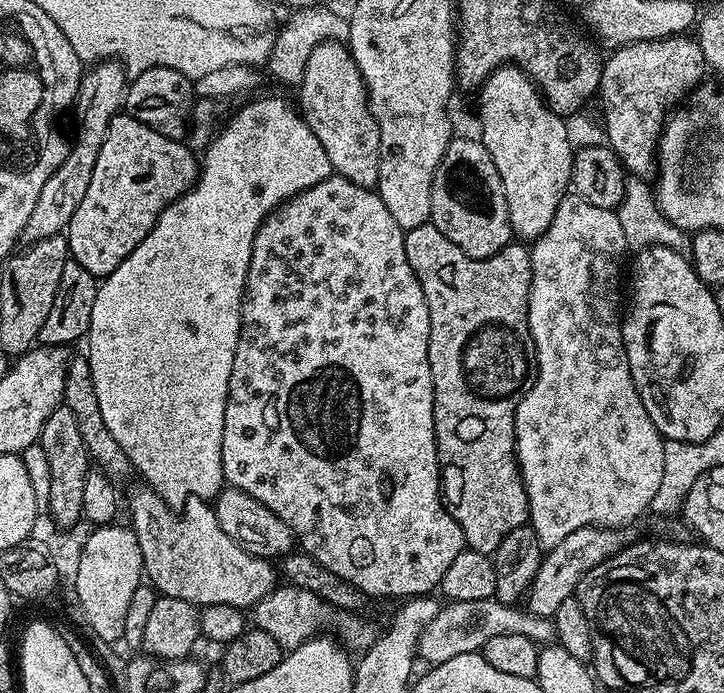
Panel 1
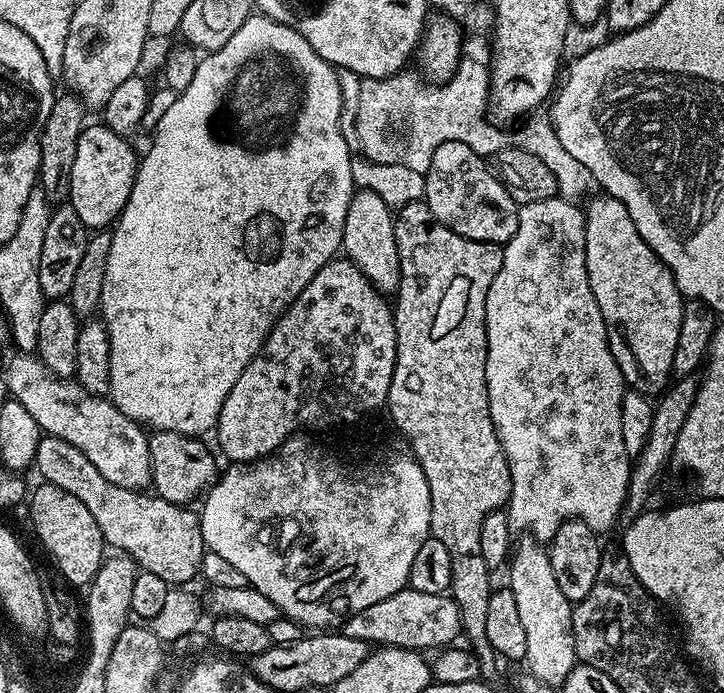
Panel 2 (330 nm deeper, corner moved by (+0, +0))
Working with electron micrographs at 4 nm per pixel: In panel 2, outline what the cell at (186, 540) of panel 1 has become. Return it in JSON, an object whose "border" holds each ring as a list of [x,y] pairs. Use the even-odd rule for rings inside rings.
{"border":[[[19,350],[13,353],[4,364],[4,384],[8,387],[7,395],[11,399],[22,402],[22,406],[26,406],[27,412],[34,417],[34,422],[38,422],[41,433],[62,438],[63,441],[70,442],[71,445],[82,450],[90,462],[97,467],[98,472],[116,486],[140,490],[149,485],[152,467],[149,460],[148,436],[141,425],[130,419],[128,415],[122,414],[109,399],[82,390],[82,386],[76,383],[75,379],[61,378],[46,370],[39,356]]]}

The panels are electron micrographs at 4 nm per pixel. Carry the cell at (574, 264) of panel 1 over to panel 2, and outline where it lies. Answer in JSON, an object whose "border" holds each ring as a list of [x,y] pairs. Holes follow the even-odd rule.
{"border":[[[563,198],[555,200],[543,200],[542,202],[530,202],[520,208],[520,217],[518,218],[518,230],[514,230],[514,234],[503,245],[504,257],[502,258],[502,270],[498,270],[498,274],[494,274],[494,282],[490,282],[490,290],[486,294],[486,330],[488,331],[488,353],[486,354],[486,390],[488,391],[488,401],[490,402],[490,418],[494,422],[494,430],[500,439],[502,450],[506,454],[506,462],[510,466],[510,482],[512,489],[510,490],[510,498],[506,505],[508,520],[512,523],[513,529],[519,530],[521,533],[527,534],[534,540],[547,542],[554,538],[554,534],[558,530],[558,526],[562,526],[565,520],[581,520],[586,522],[586,526],[590,526],[592,531],[597,534],[604,534],[607,528],[615,526],[616,522],[621,519],[621,512],[624,503],[627,500],[627,486],[630,482],[633,461],[630,459],[626,450],[626,442],[622,442],[622,398],[626,391],[624,383],[624,375],[618,366],[618,362],[614,358],[614,354],[610,350],[610,342],[606,334],[606,322],[602,322],[602,310],[598,306],[598,302],[594,298],[594,290],[590,290],[590,278],[586,274],[586,226],[584,225],[583,211],[573,201]]]}

